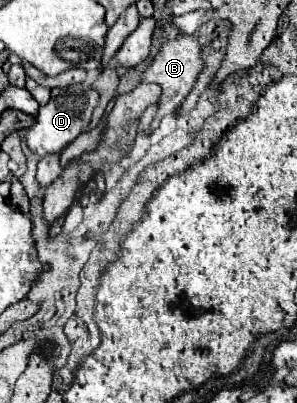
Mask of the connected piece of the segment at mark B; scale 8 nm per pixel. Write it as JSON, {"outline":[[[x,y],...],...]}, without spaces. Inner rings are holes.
{"outline":[[[192,35],[176,37],[176,39],[162,45],[158,55],[152,59],[152,65],[146,67],[146,71],[140,75],[140,83],[156,83],[156,85],[162,87],[162,95],[160,95],[160,101],[158,101],[158,121],[154,121],[154,125],[150,127],[152,133],[158,129],[160,119],[164,115],[172,113],[182,103],[182,99],[190,93],[190,89],[196,81],[196,75],[202,71],[202,67],[204,67],[202,47],[198,45],[198,41]]]}

